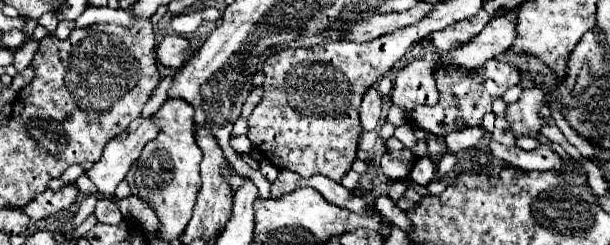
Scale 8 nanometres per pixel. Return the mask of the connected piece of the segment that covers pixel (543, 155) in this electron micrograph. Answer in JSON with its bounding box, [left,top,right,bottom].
[487,139,565,171]

